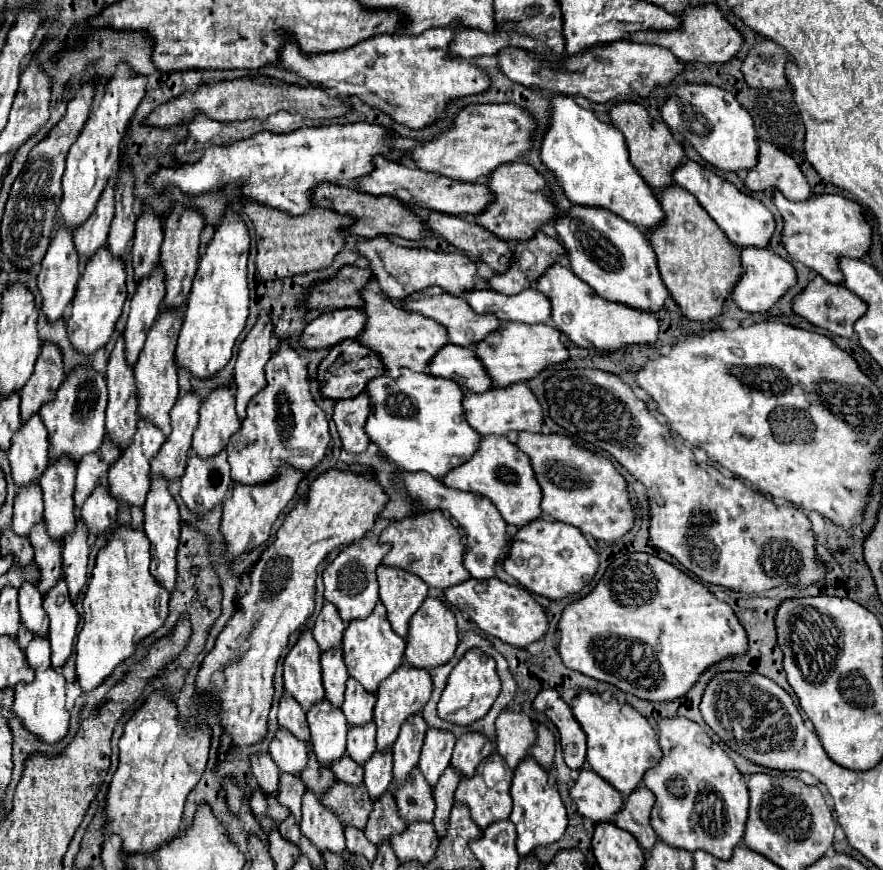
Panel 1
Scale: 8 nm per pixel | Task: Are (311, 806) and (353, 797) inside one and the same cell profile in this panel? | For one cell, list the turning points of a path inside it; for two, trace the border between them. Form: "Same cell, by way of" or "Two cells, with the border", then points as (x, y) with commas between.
Two cells, with the border (321, 798), (324, 806), (337, 812), (337, 817), (345, 827)

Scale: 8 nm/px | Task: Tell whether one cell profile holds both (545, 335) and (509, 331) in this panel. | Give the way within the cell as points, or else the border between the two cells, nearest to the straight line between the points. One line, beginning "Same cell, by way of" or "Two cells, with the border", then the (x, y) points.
Same cell, by way of (527, 335)

